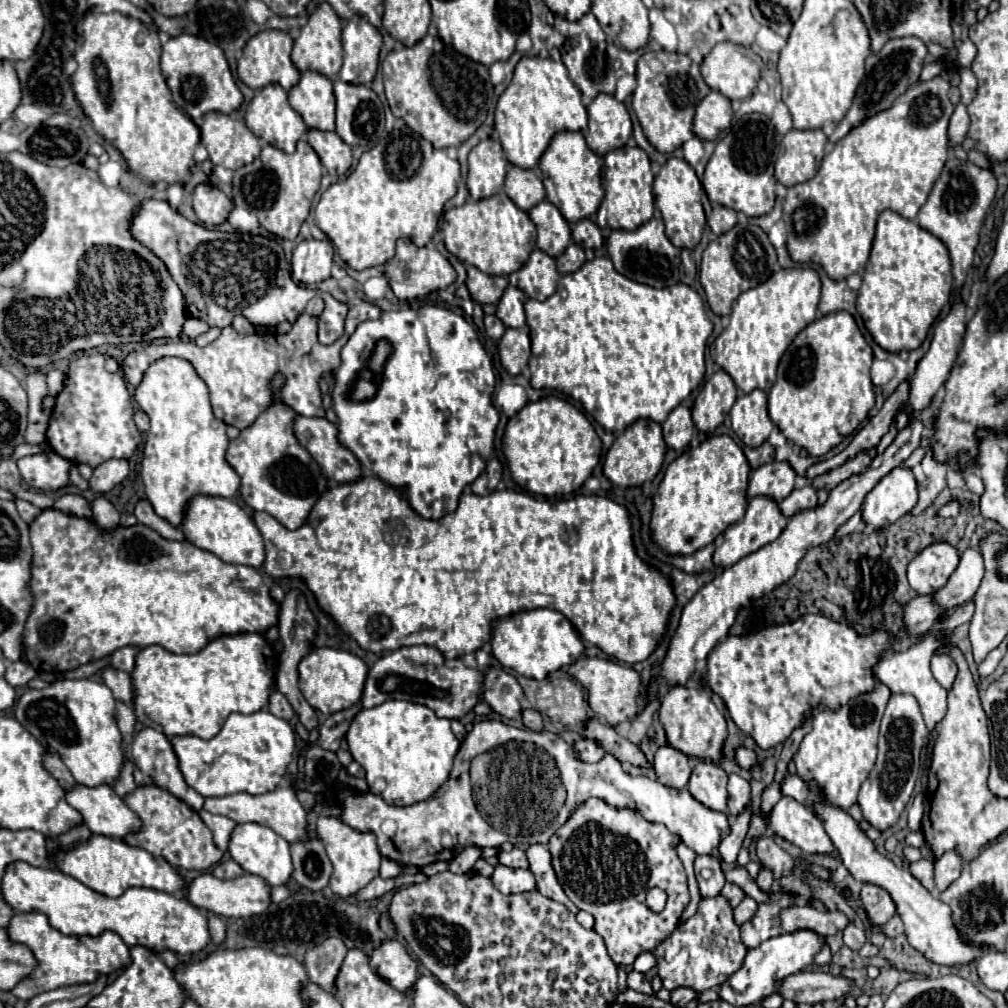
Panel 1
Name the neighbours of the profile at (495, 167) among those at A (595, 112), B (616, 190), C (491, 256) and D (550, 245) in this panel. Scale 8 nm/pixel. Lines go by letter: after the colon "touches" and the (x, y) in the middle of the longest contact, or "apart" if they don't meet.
A: apart
B: apart
C: touches (484, 197)
D: apart

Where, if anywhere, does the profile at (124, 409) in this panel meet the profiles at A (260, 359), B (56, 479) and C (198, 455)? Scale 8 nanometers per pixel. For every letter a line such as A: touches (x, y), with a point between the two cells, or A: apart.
A: touches (125, 380)
B: touches (60, 455)
C: touches (132, 399)

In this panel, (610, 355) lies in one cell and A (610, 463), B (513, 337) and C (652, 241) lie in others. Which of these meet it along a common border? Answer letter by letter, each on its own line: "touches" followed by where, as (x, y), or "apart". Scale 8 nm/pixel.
A: touches (636, 420)
B: touches (530, 347)
C: touches (636, 280)

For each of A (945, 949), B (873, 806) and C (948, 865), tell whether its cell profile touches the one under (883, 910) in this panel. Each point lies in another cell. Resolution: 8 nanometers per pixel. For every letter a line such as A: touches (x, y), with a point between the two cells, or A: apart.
A: touches (887, 892)
B: apart
C: apart

